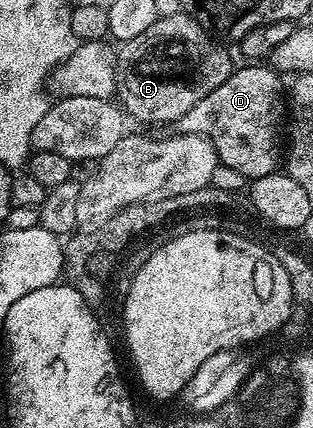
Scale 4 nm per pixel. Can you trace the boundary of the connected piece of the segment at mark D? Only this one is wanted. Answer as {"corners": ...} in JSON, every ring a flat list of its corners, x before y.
{"corners":[[249,64,235,72,230,71,220,87,204,99,199,100,175,123,176,131,180,134,201,135,207,138,214,146,220,163,226,168,254,180,261,176,274,173,278,169,283,156,283,135,281,130,285,128,285,90,281,88,282,77,278,71,270,65]]}

